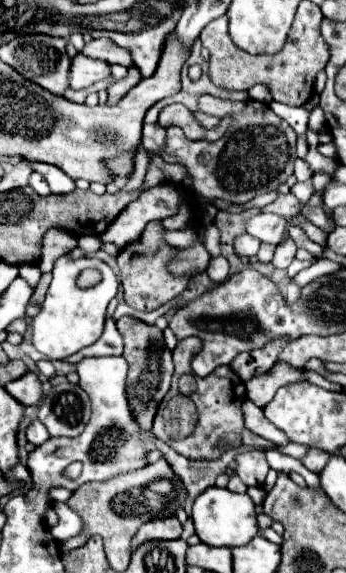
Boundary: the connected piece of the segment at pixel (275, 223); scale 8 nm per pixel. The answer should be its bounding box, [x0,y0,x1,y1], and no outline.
[245,212,287,246]

